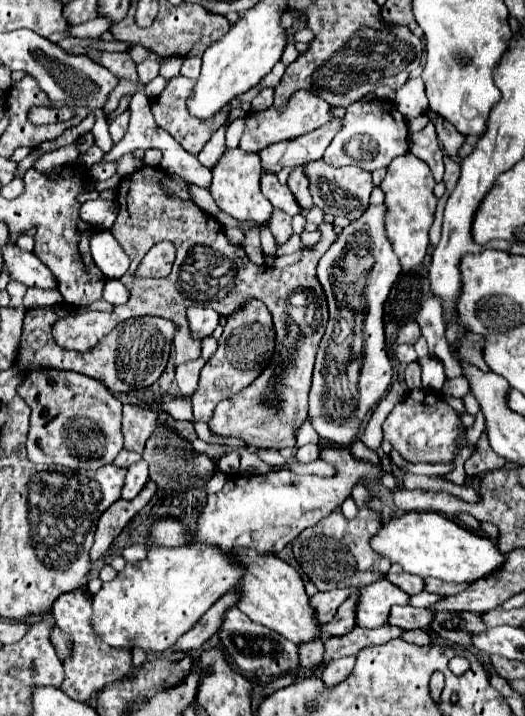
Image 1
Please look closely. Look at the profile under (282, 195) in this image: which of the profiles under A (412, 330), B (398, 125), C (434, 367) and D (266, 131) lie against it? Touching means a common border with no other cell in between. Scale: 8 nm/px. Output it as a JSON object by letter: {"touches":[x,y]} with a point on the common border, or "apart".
{"A":"apart","B":"apart","C":"apart","D":"apart"}

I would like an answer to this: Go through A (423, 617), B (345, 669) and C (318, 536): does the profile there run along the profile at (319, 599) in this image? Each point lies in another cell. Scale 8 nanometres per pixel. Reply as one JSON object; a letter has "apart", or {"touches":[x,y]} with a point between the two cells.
{"A":"apart","B":"apart","C":{"touches":[337,588]}}

